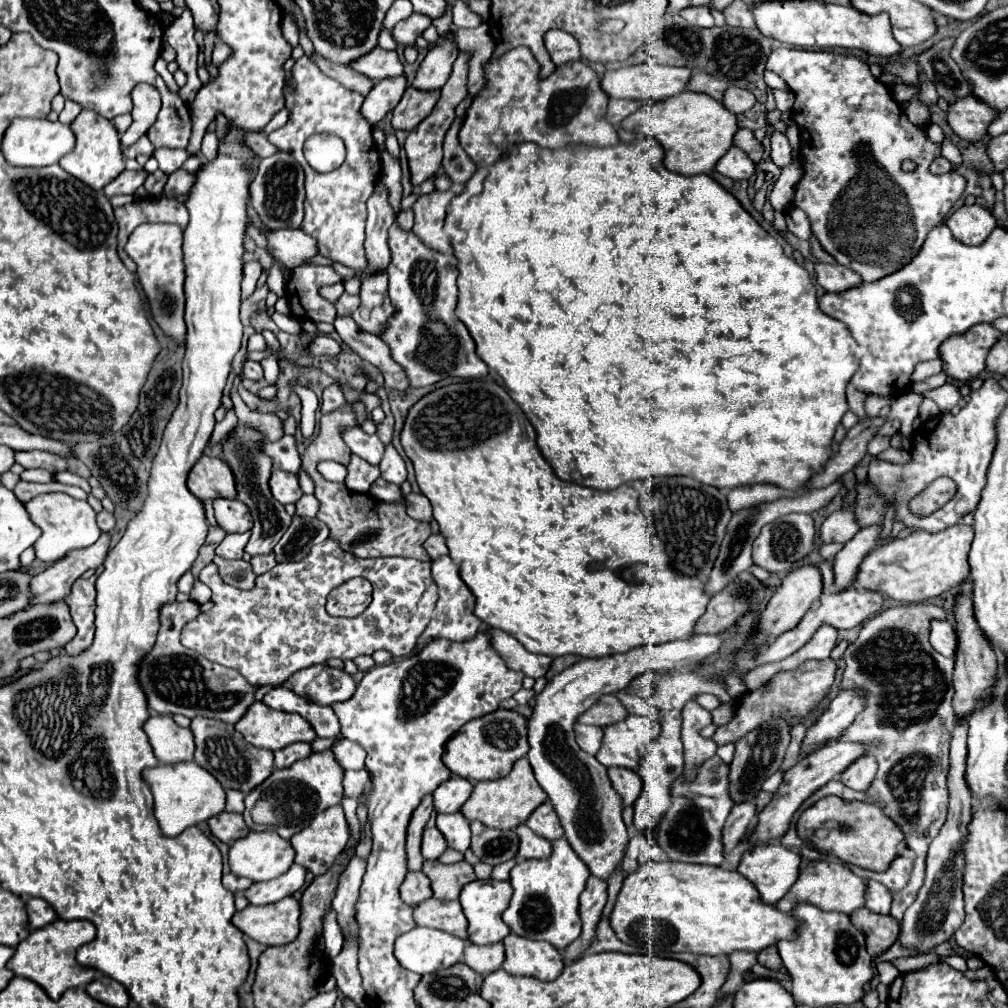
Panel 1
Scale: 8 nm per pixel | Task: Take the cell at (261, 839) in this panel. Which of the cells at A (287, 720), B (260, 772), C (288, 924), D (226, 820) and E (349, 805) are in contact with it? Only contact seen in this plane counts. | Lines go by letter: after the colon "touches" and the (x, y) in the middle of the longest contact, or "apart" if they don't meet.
A: apart
B: apart
C: apart
D: touches (240, 837)
E: apart

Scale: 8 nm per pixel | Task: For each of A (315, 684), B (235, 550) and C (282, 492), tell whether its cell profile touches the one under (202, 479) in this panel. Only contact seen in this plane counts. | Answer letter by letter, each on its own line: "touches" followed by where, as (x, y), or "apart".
A: apart
B: apart
C: apart

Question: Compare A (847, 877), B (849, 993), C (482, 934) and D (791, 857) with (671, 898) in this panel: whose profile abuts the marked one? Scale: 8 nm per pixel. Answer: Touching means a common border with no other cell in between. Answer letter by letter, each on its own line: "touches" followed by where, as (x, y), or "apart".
A: touches (781, 911)
B: touches (795, 930)
C: apart
D: touches (755, 889)

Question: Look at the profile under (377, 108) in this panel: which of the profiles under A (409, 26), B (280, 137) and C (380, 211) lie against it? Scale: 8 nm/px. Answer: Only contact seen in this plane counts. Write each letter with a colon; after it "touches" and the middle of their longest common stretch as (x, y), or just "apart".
A: apart
B: touches (362, 115)
C: apart

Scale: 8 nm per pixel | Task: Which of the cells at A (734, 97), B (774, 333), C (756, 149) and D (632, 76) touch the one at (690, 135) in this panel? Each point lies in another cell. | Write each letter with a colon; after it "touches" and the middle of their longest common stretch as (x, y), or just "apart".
A: touches (727, 108)
B: touches (664, 155)
C: touches (734, 135)
D: touches (665, 98)

